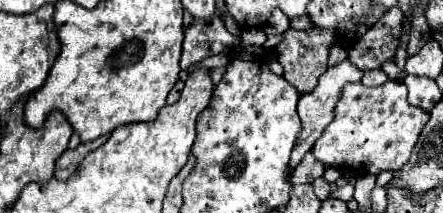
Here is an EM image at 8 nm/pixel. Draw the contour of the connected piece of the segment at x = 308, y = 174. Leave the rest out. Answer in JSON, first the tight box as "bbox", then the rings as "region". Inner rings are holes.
{"bbox":[291,151,325,185],"region":[[[311,151],[303,157],[303,161],[293,170],[293,175],[291,175],[291,179],[293,179],[291,183],[293,183],[293,185],[313,183],[317,177],[323,176],[325,165],[319,163],[319,161],[313,157]],[[309,161],[313,161],[313,163],[309,163]]]}

